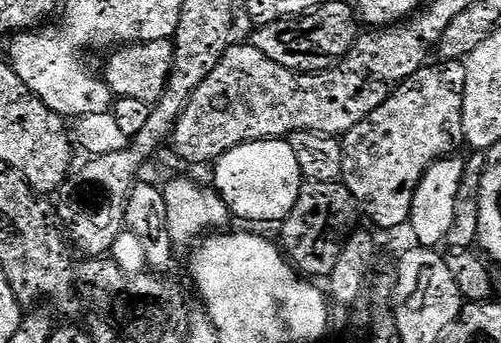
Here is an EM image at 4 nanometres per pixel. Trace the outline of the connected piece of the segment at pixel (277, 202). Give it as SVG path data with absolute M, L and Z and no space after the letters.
M286 139L249 141L232 147L232 151L213 162L212 169L217 196L233 216L235 213L246 221L285 221L304 184L297 153Z

